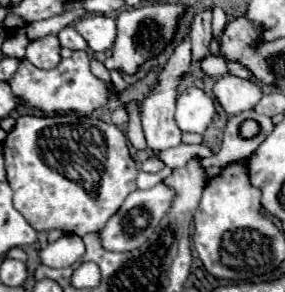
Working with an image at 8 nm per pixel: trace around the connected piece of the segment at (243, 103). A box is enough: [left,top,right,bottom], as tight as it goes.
[214,75,264,115]

